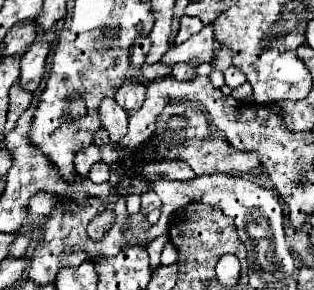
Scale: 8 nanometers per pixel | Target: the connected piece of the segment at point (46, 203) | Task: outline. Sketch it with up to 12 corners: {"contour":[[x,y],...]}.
{"contour":[[39,193],[29,203],[29,213],[51,215],[57,195]]}

